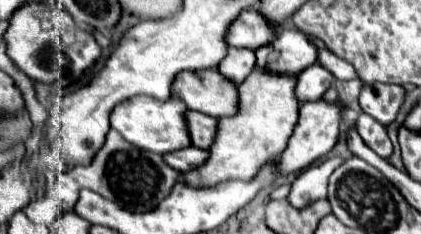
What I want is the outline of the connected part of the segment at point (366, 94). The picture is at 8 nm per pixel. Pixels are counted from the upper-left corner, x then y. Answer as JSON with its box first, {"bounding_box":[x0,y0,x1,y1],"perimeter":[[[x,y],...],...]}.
{"bounding_box":[360,85,404,125],"perimeter":[[[362,85],[360,89],[360,107],[364,113],[372,115],[382,125],[388,125],[396,119],[398,109],[404,101],[404,89],[400,85]]]}

